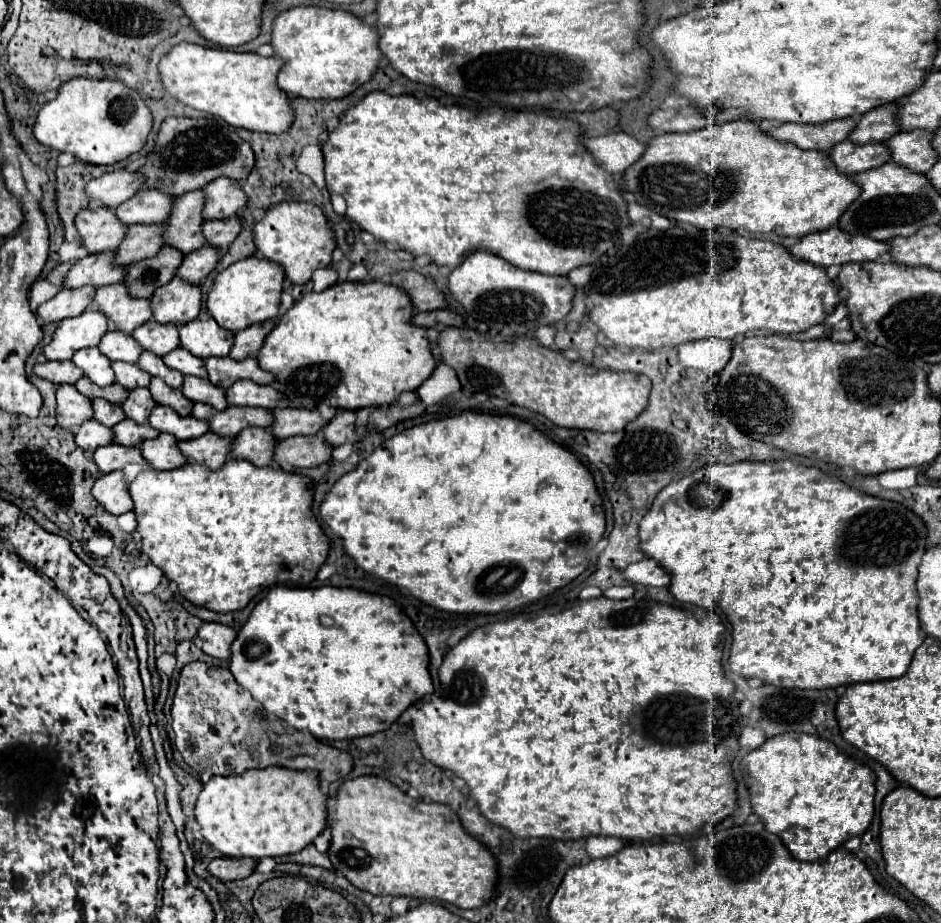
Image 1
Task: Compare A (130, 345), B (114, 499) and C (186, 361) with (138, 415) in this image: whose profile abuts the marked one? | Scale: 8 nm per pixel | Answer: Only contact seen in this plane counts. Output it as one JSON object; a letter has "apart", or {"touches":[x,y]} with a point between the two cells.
{"A":"apart","B":"apart","C":"apart"}

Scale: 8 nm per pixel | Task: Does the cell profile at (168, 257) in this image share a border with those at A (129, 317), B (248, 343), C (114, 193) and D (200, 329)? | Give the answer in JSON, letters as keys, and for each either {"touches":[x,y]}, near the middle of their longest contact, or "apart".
{"A":{"touches":[130,295]},"B":"apart","C":"apart","D":"apart"}

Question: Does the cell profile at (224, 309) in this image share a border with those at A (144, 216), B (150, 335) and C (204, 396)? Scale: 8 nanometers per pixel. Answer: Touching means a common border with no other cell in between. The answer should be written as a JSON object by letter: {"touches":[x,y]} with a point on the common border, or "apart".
{"A":"apart","B":"apart","C":"apart"}

